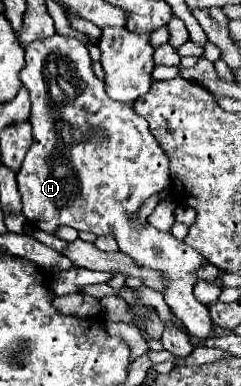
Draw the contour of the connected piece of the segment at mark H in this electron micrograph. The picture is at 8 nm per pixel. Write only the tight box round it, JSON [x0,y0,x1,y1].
[16,35,212,339]

